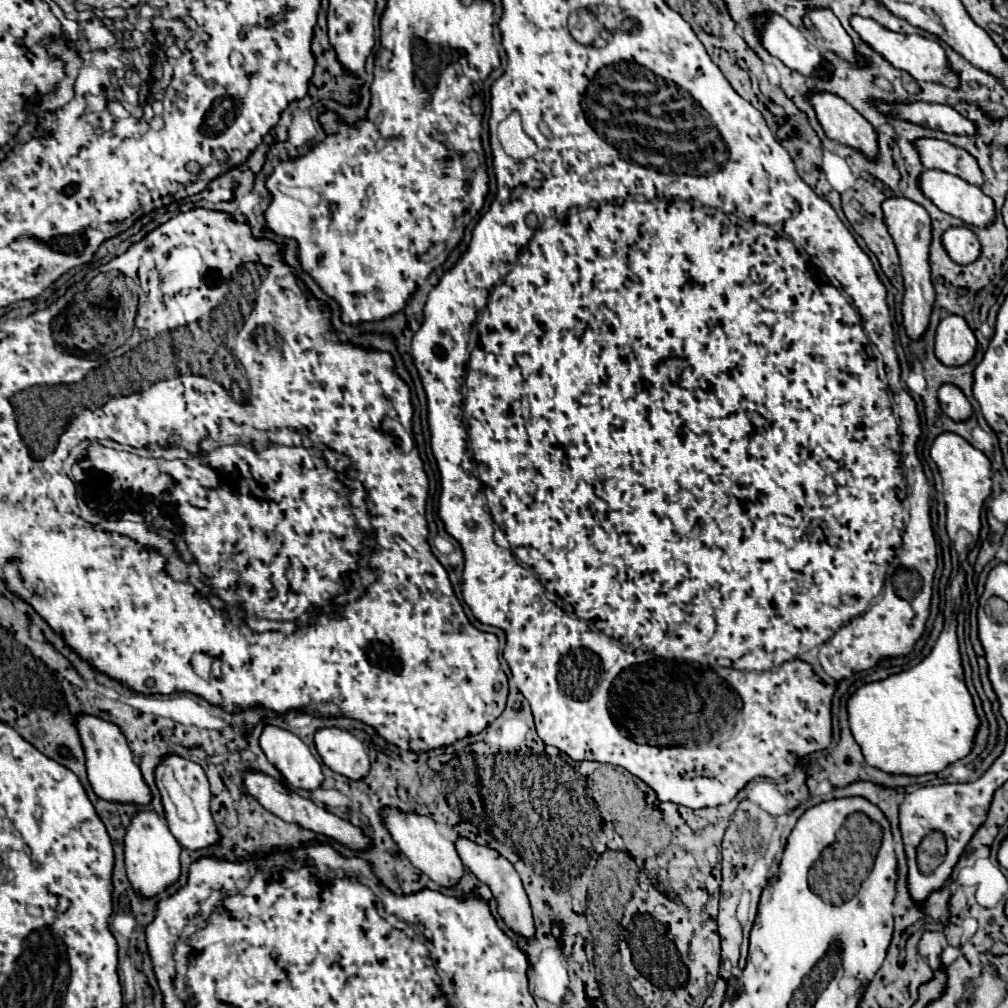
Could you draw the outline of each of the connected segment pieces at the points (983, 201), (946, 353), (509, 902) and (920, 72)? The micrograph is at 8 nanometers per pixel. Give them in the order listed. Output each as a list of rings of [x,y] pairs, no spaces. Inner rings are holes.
[[[925,170],[921,174],[921,190],[923,194],[943,212],[955,216],[955,218],[961,218],[965,224],[973,224],[973,226],[979,226],[979,228],[985,228],[989,224],[993,224],[995,220],[995,204],[989,196],[985,196],[981,192],[979,186],[975,184],[969,184],[965,180],[961,180],[959,176],[953,176],[953,174],[947,174],[947,172],[937,172],[937,170]]]
[[[947,316],[941,320],[935,336],[935,356],[945,366],[967,364],[977,348],[975,334],[961,316]]]
[[[459,838],[457,844],[457,854],[461,856],[463,864],[483,882],[489,886],[489,890],[493,892],[493,898],[497,902],[497,912],[499,916],[503,918],[503,922],[517,934],[517,936],[523,936],[527,940],[533,940],[535,936],[535,924],[533,924],[533,916],[531,916],[531,908],[529,908],[529,900],[527,900],[527,894],[525,894],[525,888],[521,884],[521,878],[519,874],[515,872],[513,864],[509,860],[505,860],[499,852],[491,850],[491,848],[485,848],[485,846],[479,846],[471,840],[465,840],[465,838]]]
[[[853,16],[853,18],[851,18],[851,26],[859,32],[859,36],[861,36],[867,44],[871,44],[879,54],[883,54],[895,68],[907,70],[915,80],[937,82],[937,84],[949,86],[949,88],[953,88],[953,90],[957,90],[957,88],[961,86],[961,78],[959,78],[957,72],[949,66],[949,60],[947,60],[945,50],[943,50],[935,40],[929,40],[929,38],[919,36],[919,34],[897,34],[897,32],[891,32],[891,30],[879,26],[875,20],[863,18],[863,16]]]

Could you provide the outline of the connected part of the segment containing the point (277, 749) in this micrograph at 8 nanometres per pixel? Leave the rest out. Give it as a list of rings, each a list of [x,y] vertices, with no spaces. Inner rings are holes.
[[[265,726],[259,740],[267,760],[283,774],[285,782],[301,790],[317,790],[323,782],[321,764],[299,736],[275,726]]]

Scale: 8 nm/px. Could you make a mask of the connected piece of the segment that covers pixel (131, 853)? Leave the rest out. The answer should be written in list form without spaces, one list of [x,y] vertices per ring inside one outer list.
[[[143,810],[131,820],[131,826],[127,828],[125,834],[125,868],[133,890],[141,898],[157,896],[159,892],[167,890],[171,884],[179,882],[181,876],[179,854],[181,854],[181,844],[175,840],[167,824],[155,812]]]

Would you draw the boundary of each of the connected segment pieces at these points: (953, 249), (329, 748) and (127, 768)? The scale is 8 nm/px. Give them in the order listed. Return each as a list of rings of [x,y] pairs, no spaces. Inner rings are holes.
[[[967,226],[949,228],[943,234],[943,246],[947,254],[951,256],[951,260],[955,260],[957,264],[971,264],[981,254],[981,244]]]
[[[323,728],[315,734],[315,746],[321,760],[337,774],[351,780],[363,780],[369,774],[369,756],[361,740],[339,728]]]
[[[79,716],[77,728],[87,754],[87,776],[93,786],[93,792],[109,802],[149,806],[153,800],[151,788],[145,784],[141,776],[141,768],[133,762],[133,754],[125,742],[123,732],[115,724],[97,716]]]

